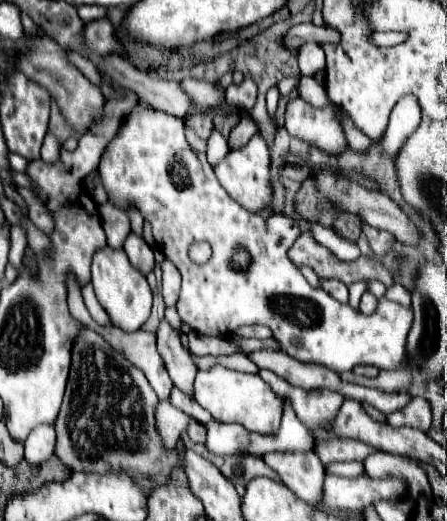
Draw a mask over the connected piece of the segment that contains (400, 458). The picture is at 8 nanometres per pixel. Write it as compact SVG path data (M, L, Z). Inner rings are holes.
M375 451L367 457L367 473L373 479L383 479L383 477L399 477L405 479L409 485L409 491L413 499L419 495L431 495L431 485L427 479L427 473L423 465L407 455L397 455L389 451Z

